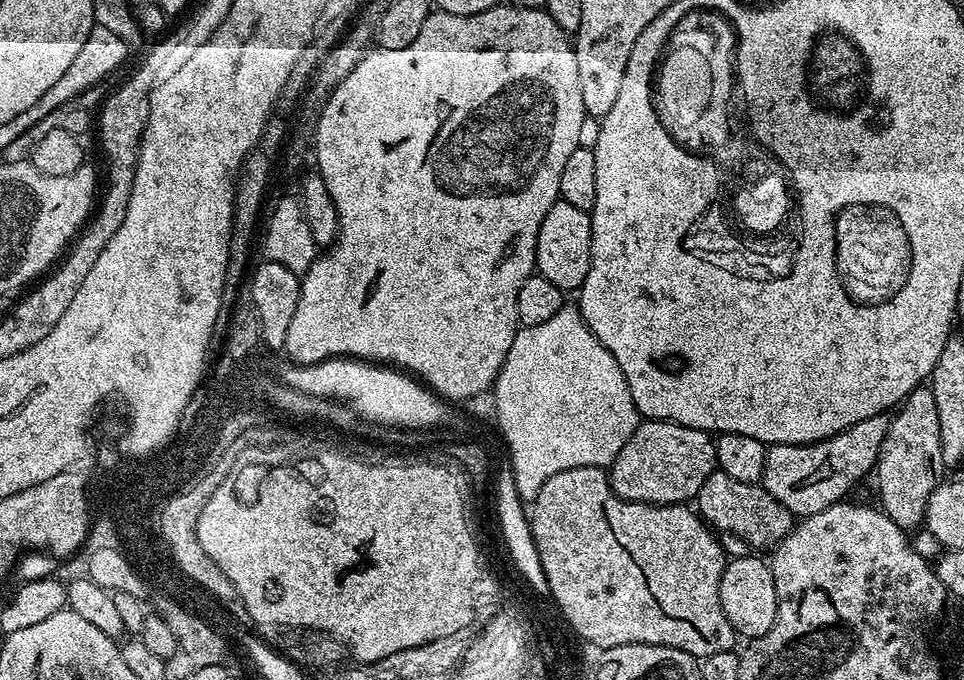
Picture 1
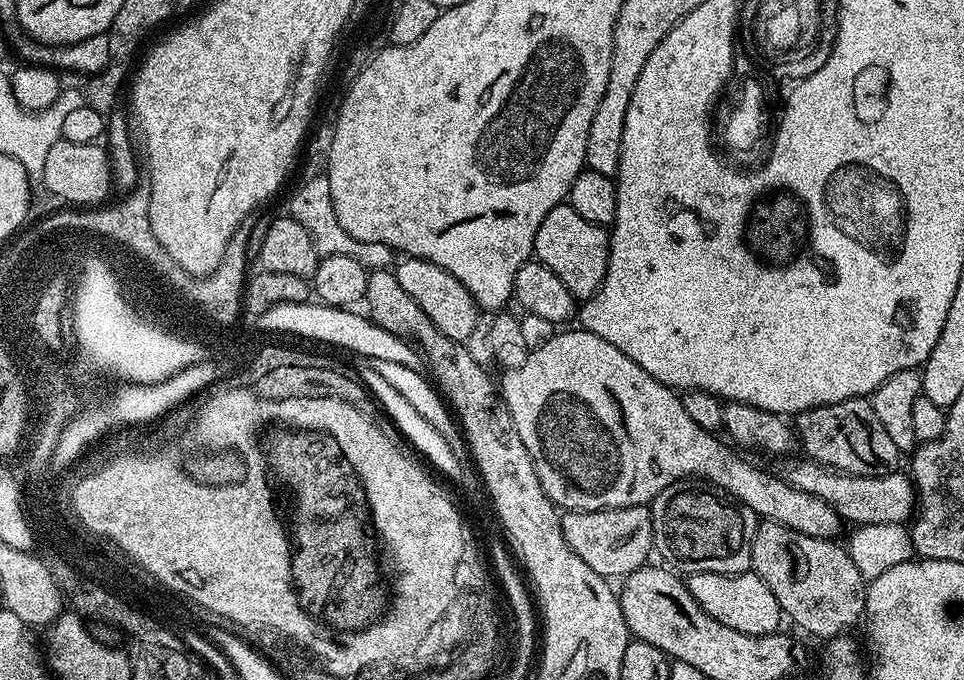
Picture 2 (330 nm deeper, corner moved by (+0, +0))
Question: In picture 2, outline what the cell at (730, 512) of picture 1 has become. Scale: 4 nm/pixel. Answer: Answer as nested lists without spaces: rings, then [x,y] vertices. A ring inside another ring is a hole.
[[[778,522],[757,523],[751,571],[770,586],[781,613],[804,632],[823,638],[843,636],[863,617],[866,581],[847,549],[837,541],[810,538],[810,534],[798,534],[798,530],[778,526]]]

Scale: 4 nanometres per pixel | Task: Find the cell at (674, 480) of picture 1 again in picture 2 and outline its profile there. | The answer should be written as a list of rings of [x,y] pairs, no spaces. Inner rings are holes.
[[[643,504],[603,508],[597,512],[564,512],[560,525],[570,550],[574,550],[590,570],[605,578],[629,576],[634,570],[645,567],[649,563],[648,555],[654,552],[652,513]]]

